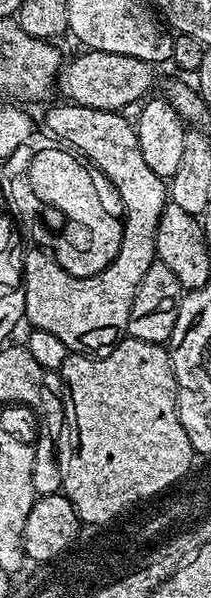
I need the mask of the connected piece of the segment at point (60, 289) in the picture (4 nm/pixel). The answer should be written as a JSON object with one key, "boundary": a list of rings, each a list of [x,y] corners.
{"boundary":[[[73,104],[62,105],[66,106],[54,106],[47,112],[46,124],[52,133],[68,142],[67,145],[76,146],[79,155],[100,167],[108,176],[108,180],[112,180],[112,184],[118,189],[124,211],[122,243],[120,252],[108,264],[108,268],[96,273],[94,277],[72,276],[66,269],[60,268],[59,262],[49,251],[42,248],[27,249],[23,255],[23,313],[33,329],[52,332],[64,342],[69,351],[100,352],[113,347],[119,341],[121,334],[125,333],[132,300],[136,296],[140,280],[144,280],[144,272],[148,272],[148,268],[152,268],[152,264],[156,261],[158,253],[156,236],[160,218],[168,205],[168,186],[163,178],[152,172],[152,168],[148,168],[148,163],[144,160],[144,152],[140,152],[138,131],[134,125],[124,120],[124,116],[113,110],[97,110]]]}

